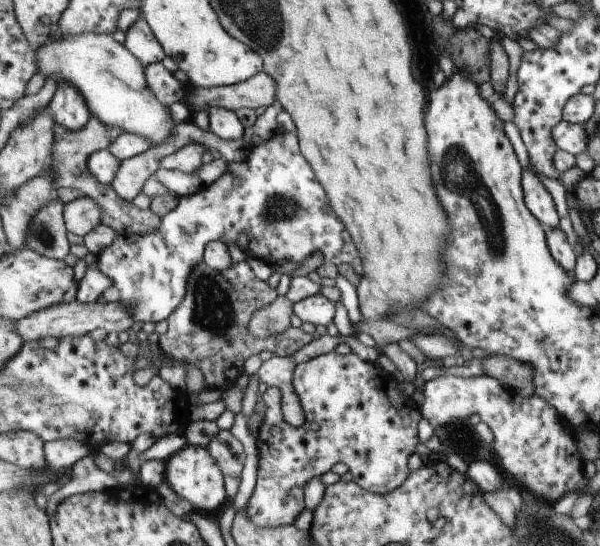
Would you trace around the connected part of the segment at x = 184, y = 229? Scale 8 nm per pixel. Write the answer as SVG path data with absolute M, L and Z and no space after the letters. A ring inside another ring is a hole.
M276 133L268 143L252 148L250 158L243 163L229 165L229 173L222 175L208 187L196 194L180 199L179 207L161 217L159 226L148 234L118 234L112 244L98 253L96 260L99 269L112 281L111 287L100 297L109 303L127 306L134 322L158 323L168 320L177 311L187 295L188 279L205 262L205 251L213 241L223 241L240 248L248 258L281 264L282 261L300 262L306 257L320 252L325 261L336 266L352 263L359 257L350 231L336 215L330 211L328 193L314 175L314 169L300 151L296 133Z

